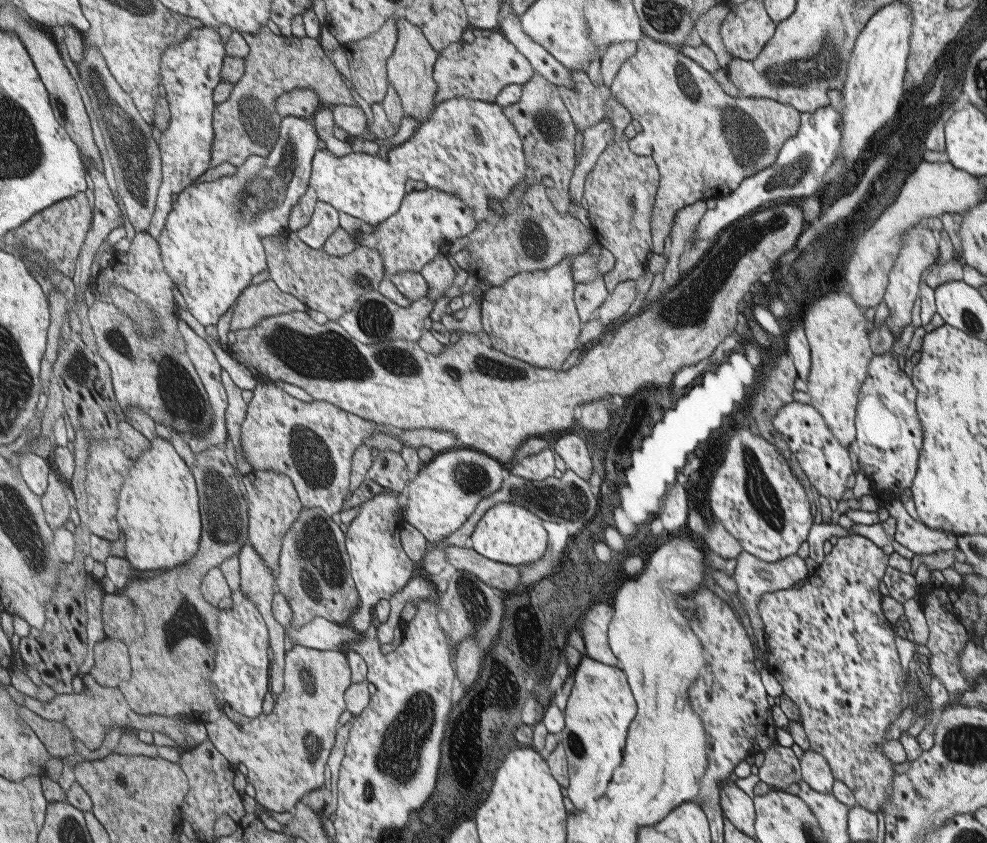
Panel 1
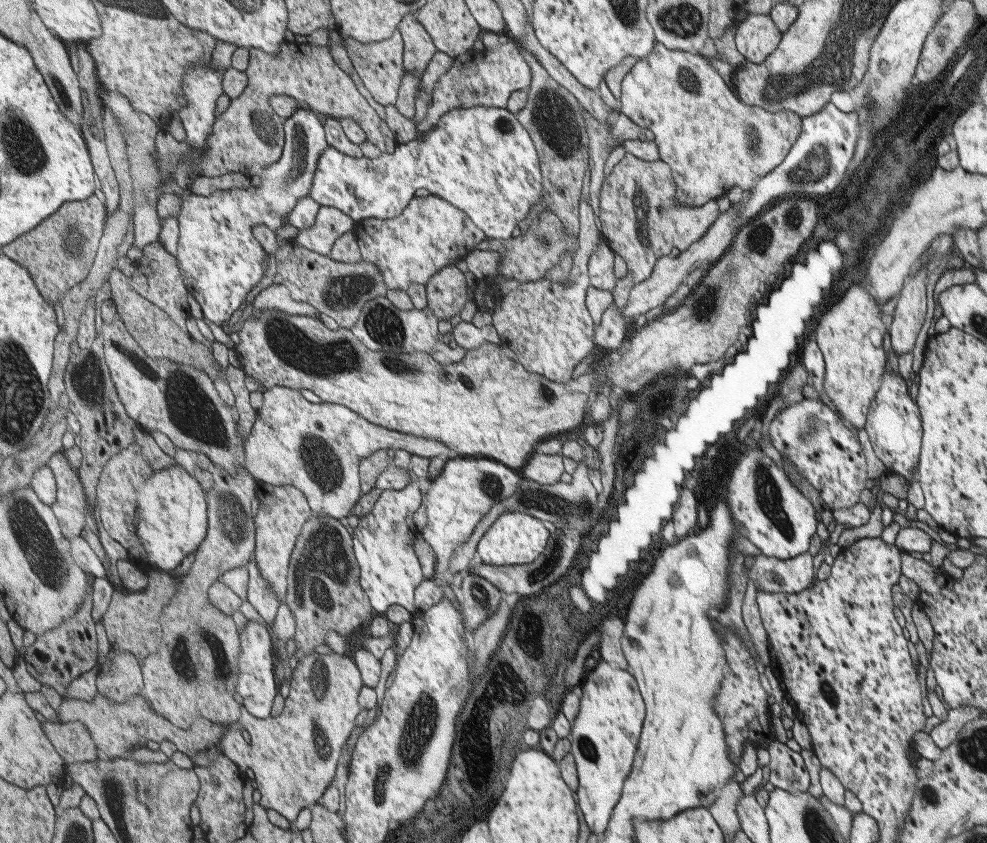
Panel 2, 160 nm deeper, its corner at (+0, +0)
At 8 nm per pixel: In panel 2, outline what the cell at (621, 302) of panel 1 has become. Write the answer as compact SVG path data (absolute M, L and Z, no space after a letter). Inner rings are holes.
M731 204L726 211L719 213L716 221L709 226L708 231L697 242L688 246L685 251L680 251L676 257L669 258L668 255L663 255L657 259L652 259L651 275L631 288L626 305L619 308L625 319L636 318L639 314L645 314L651 308L666 305L665 299L667 296L671 296L677 290L677 286L684 282L689 271L697 268L708 270L722 253L726 252L735 234L737 234L737 228L739 228L739 224L737 224L738 210L735 207L737 205L739 204Z

